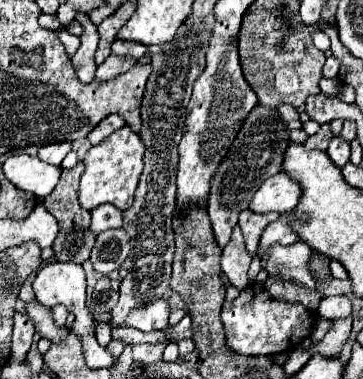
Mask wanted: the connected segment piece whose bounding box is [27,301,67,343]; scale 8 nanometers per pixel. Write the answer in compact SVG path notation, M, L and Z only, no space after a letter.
M37 301L27 303L27 315L35 323L35 329L39 331L39 335L45 337L45 339L49 339L51 343L53 341L63 341L63 335L67 335L67 329L65 327L57 327L53 323L51 311L45 309L43 305L39 305Z

